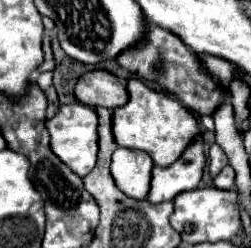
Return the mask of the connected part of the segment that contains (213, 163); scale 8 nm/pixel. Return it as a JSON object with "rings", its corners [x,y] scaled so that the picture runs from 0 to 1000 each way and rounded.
{"rings":[[[845,581],[837,613],[829,613],[829,694],[837,694],[837,710],[853,718],[900,661],[908,661],[908,637],[884,613],[884,597],[869,581]]]}

